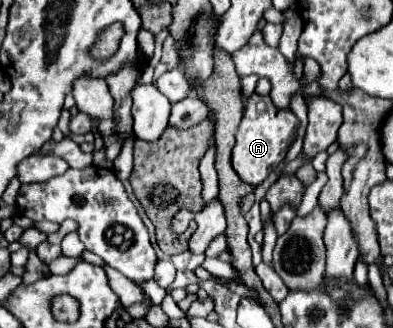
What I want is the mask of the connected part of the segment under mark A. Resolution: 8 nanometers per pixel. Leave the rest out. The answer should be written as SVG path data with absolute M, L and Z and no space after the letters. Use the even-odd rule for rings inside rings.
M249 96L237 130L237 144L233 148L233 168L239 178L251 186L259 186L285 158L287 150L297 138L297 128L299 120L291 110L277 110L269 96Z

